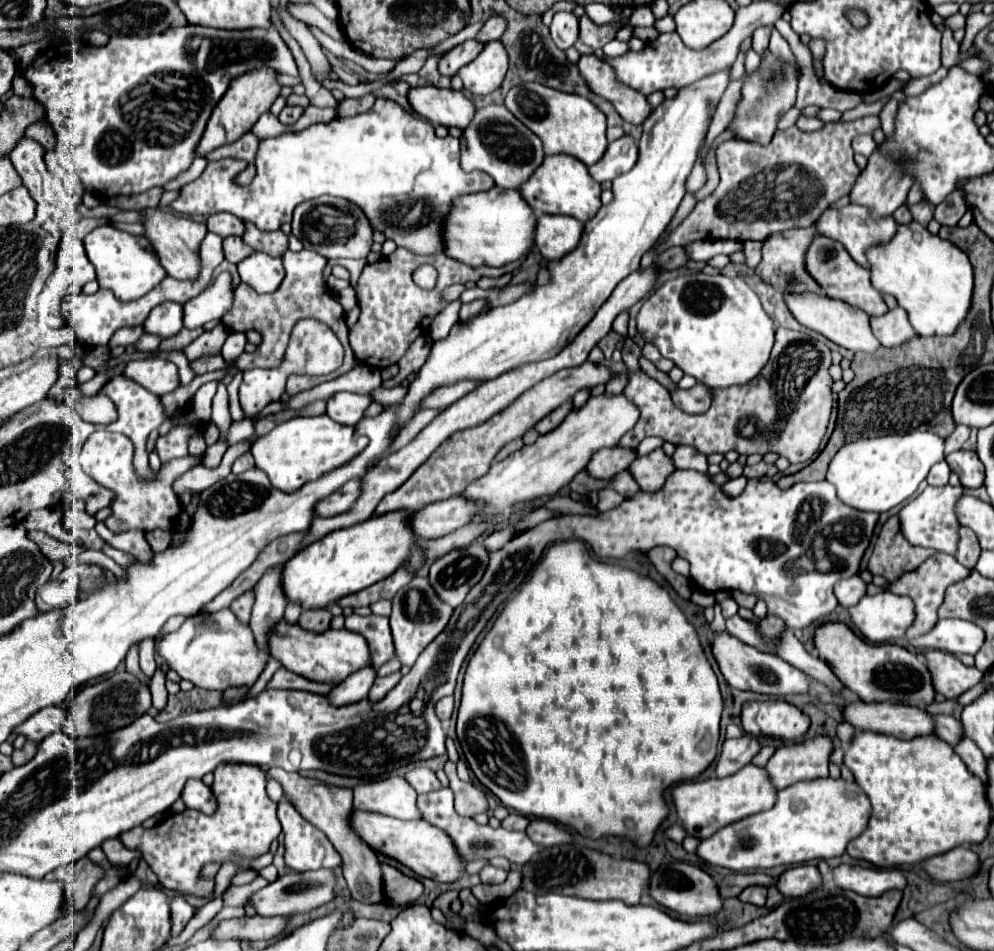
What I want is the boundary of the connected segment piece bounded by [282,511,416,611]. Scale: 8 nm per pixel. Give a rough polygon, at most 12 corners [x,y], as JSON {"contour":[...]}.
{"contour":[[406,513],[332,531],[284,563],[282,591],[326,609],[394,573]]}

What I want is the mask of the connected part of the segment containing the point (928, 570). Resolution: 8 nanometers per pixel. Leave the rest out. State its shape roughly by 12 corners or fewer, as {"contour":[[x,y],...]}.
{"contour":[[934,553],[888,591],[914,601],[906,637],[938,621],[944,591],[970,571],[952,555]]}

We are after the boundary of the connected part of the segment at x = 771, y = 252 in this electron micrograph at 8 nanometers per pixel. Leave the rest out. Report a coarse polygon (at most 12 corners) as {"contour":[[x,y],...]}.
{"contour":[[816,227],[774,233],[756,273],[782,293],[824,289],[804,269]]}

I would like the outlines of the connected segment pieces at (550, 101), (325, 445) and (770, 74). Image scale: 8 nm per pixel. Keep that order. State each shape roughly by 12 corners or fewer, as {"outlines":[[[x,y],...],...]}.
{"outlines":[[[540,83],[504,105],[546,155],[590,167],[608,149],[606,117],[586,97]],[[328,415],[292,417],[252,445],[280,491],[354,459],[368,437]],[[770,53],[730,129],[766,145],[794,105],[796,69]]]}

